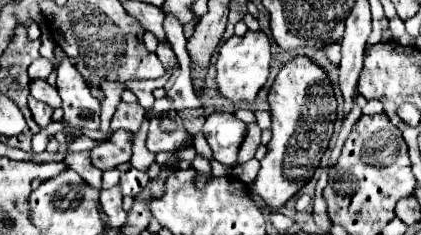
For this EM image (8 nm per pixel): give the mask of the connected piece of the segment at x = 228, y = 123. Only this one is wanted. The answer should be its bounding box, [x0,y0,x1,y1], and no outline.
[202,111,246,167]

